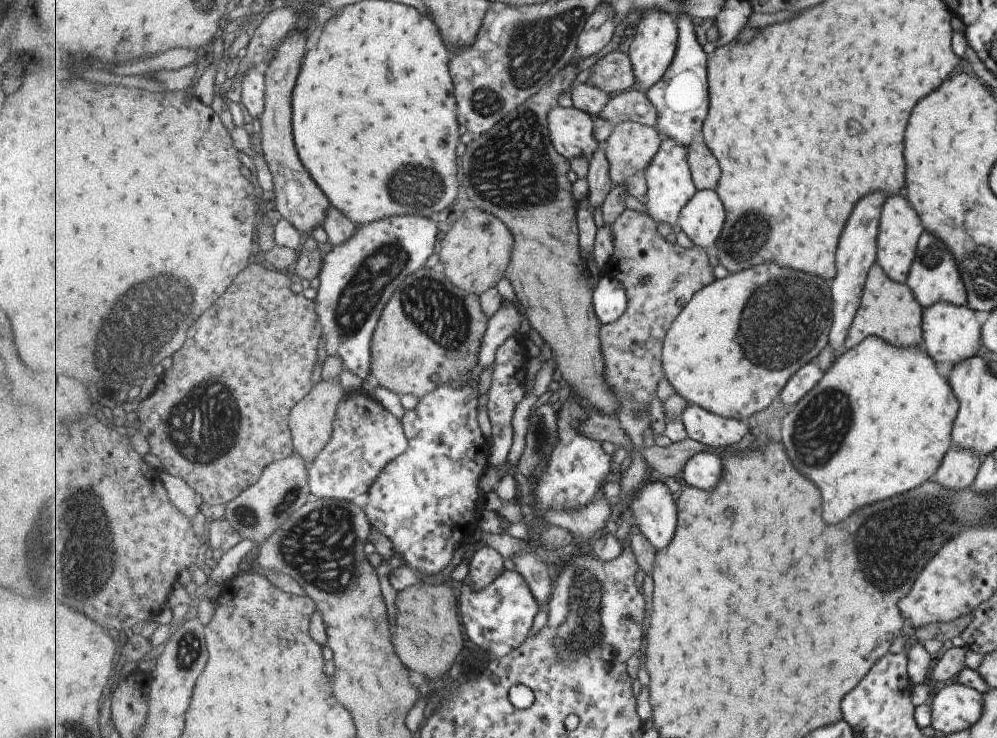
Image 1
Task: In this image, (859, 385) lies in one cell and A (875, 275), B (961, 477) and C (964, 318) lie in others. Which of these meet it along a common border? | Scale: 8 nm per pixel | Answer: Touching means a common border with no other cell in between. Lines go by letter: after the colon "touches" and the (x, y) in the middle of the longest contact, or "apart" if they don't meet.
A: touches (884, 341)
B: touches (940, 461)
C: touches (928, 354)

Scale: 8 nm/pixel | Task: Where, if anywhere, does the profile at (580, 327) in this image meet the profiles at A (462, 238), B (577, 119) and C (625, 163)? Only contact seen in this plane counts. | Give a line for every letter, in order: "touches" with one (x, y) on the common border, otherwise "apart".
A: touches (508, 229)
B: touches (551, 137)
C: apart

